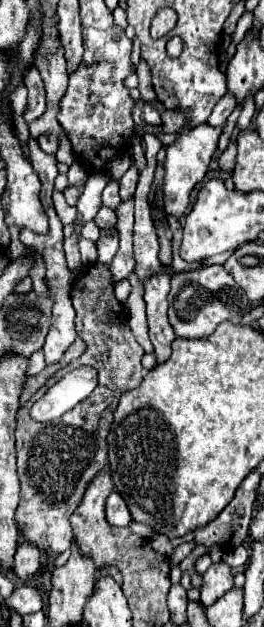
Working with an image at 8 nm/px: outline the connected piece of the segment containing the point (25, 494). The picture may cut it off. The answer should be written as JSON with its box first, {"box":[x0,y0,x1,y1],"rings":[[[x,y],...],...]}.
{"box":[16,266,146,592],"rings":[[[108,266],[86,268],[86,272],[74,280],[70,300],[76,310],[76,332],[86,342],[86,352],[78,360],[54,372],[32,398],[38,400],[56,380],[60,380],[60,376],[64,376],[64,372],[84,364],[96,368],[98,388],[90,400],[76,404],[76,408],[60,416],[60,420],[48,424],[32,420],[32,416],[28,416],[32,406],[30,402],[20,408],[16,416],[16,472],[20,478],[20,504],[16,508],[16,522],[22,528],[24,538],[44,550],[46,568],[36,582],[42,592],[48,592],[50,588],[56,556],[70,550],[72,546],[74,536],[68,520],[74,508],[80,504],[92,478],[108,464],[106,436],[112,424],[112,414],[118,408],[118,400],[124,392],[138,388],[146,376],[146,370],[140,364],[144,350],[128,326],[126,308],[114,296]]]}

